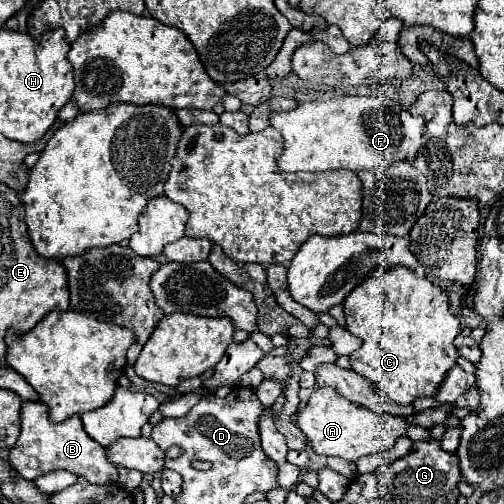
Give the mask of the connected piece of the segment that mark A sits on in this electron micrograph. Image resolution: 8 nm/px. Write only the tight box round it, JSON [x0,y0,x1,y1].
[297,388,409,462]

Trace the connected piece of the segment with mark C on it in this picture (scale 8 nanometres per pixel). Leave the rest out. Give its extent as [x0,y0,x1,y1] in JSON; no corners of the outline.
[343,266,461,406]

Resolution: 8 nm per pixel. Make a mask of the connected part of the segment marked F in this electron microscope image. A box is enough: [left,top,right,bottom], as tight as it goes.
[269,77,425,172]

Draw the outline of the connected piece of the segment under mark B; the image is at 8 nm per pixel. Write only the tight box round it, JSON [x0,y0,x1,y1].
[9,402,119,484]

